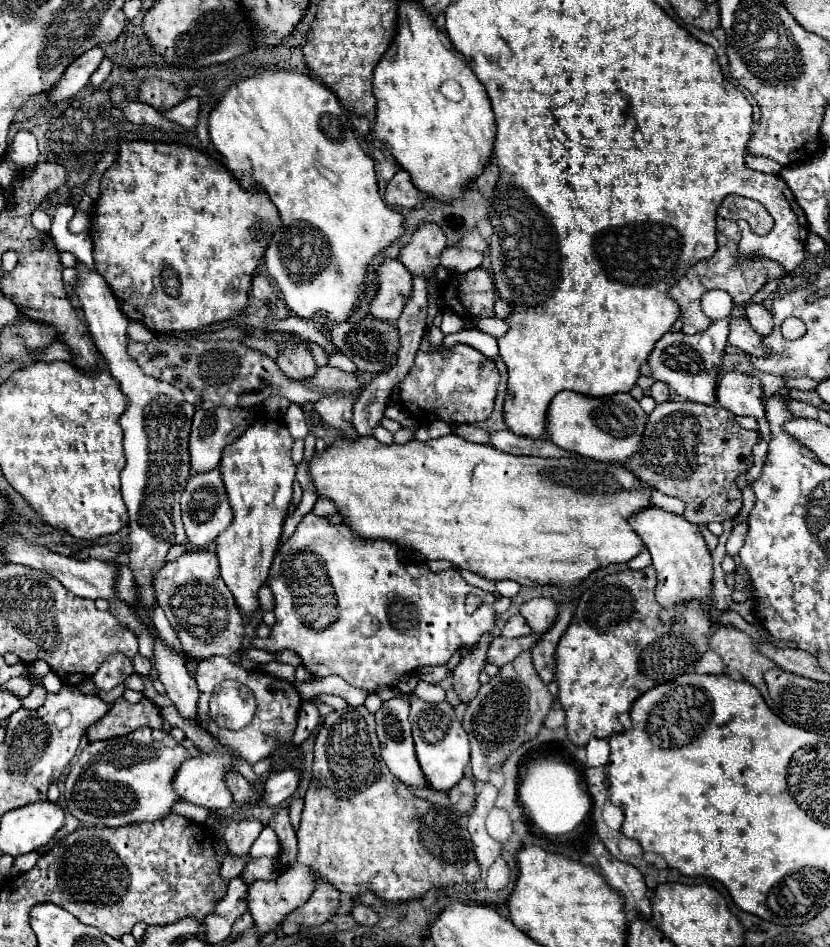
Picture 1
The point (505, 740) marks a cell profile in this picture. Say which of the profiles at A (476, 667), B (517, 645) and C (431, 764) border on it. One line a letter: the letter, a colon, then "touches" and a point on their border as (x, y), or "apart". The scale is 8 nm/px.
A: touches (475, 695)
B: touches (514, 658)
C: touches (469, 744)

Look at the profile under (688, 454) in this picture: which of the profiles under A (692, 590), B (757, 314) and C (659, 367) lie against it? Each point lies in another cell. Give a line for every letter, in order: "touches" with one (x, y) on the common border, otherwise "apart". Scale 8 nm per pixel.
A: touches (690, 521)
B: apart
C: touches (697, 402)

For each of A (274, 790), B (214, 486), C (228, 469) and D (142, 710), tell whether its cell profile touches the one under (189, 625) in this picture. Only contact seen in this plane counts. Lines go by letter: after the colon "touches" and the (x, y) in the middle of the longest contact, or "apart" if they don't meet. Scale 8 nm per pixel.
A: apart
B: touches (203, 548)
C: touches (225, 583)
D: apart

